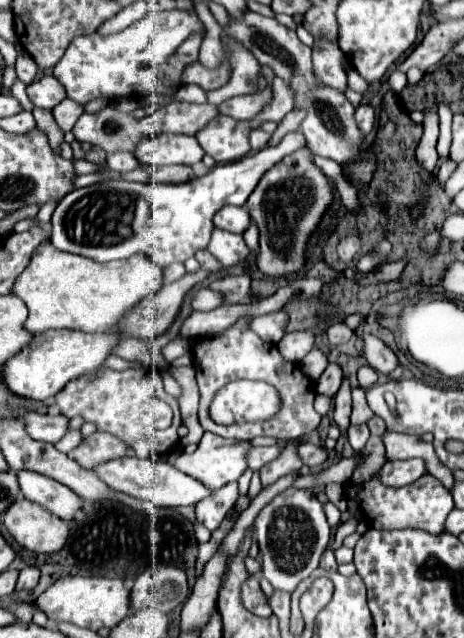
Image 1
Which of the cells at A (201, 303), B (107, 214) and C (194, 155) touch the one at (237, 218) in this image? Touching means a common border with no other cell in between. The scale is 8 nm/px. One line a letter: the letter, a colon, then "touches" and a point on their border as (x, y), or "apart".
A: apart
B: touches (222, 207)
C: apart

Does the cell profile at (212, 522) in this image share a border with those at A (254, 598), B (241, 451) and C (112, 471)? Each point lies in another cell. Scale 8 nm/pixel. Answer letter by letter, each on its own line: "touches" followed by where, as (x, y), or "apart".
A: apart
B: touches (225, 484)
C: touches (205, 498)

